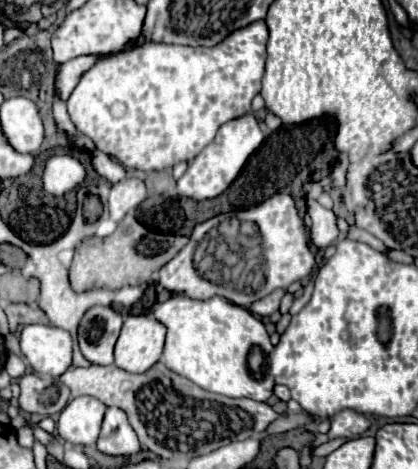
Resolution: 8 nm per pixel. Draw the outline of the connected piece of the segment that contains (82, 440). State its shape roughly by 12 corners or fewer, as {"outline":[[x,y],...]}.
{"outline":[[77,396],[61,410],[57,432],[75,446],[99,436],[103,402]]}

